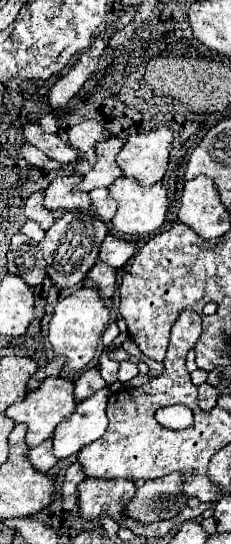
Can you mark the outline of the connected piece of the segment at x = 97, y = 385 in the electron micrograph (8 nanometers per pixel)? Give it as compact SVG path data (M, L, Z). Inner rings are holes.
M89 368L75 380L75 400L81 402L89 396L93 396L97 390L105 388L105 380L99 376L99 368Z

